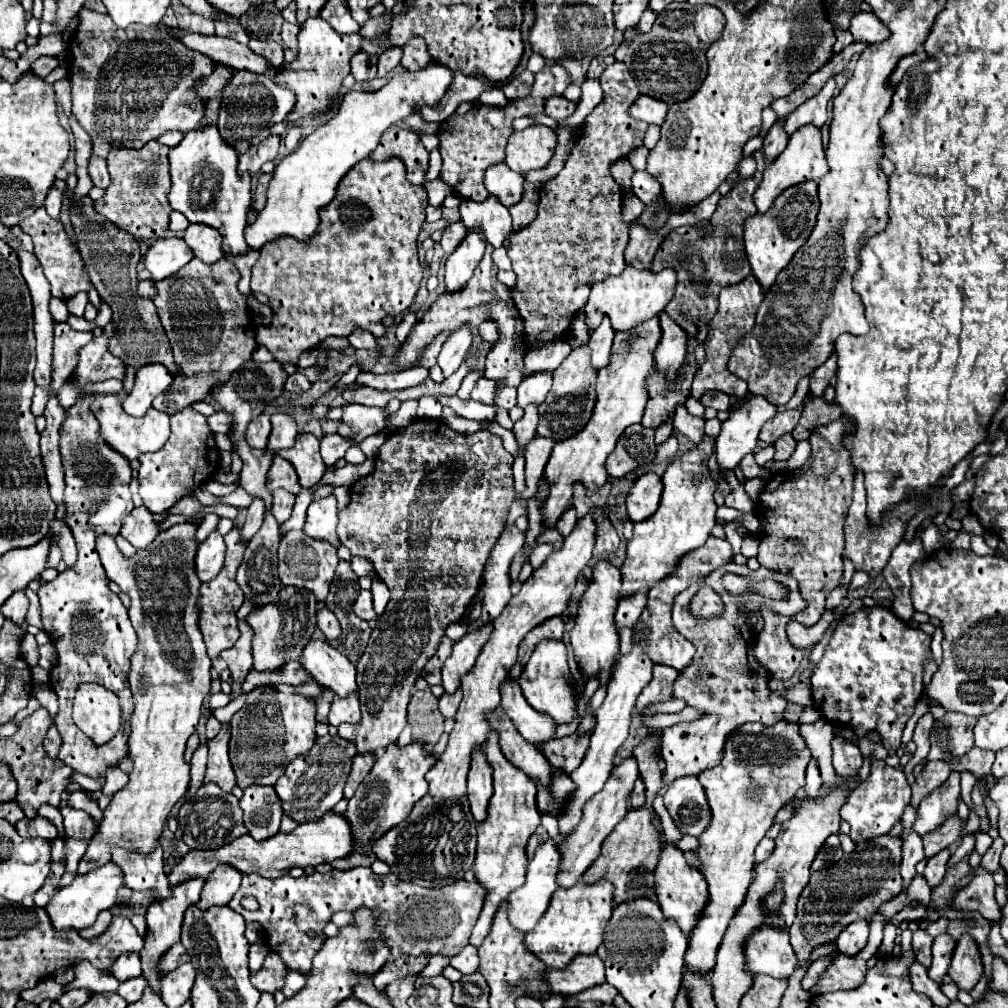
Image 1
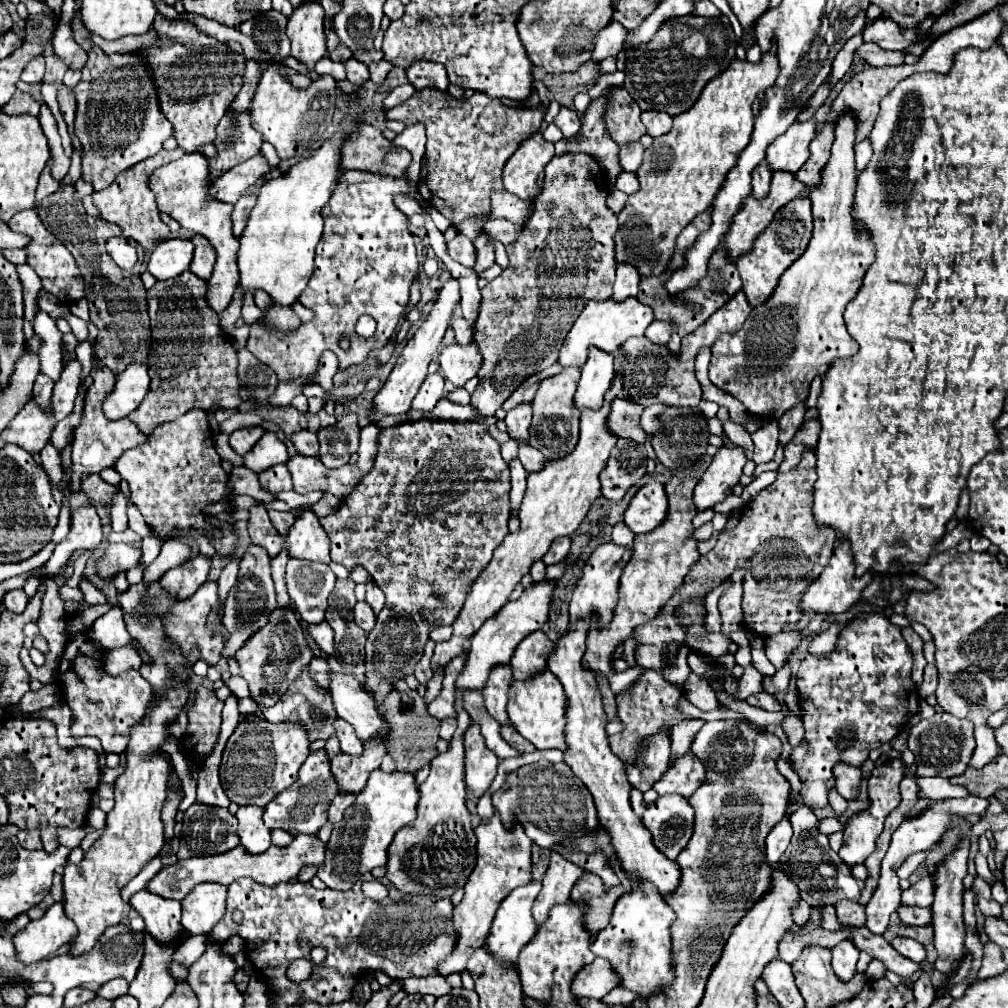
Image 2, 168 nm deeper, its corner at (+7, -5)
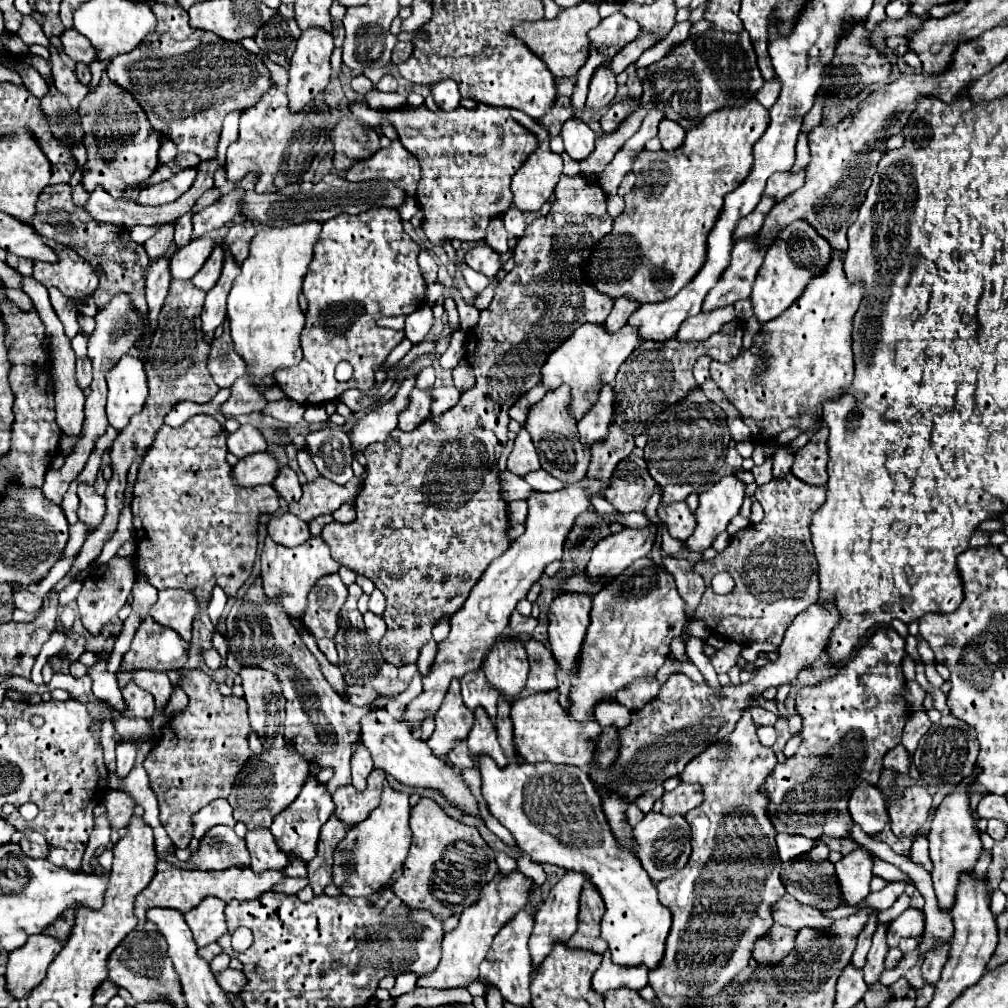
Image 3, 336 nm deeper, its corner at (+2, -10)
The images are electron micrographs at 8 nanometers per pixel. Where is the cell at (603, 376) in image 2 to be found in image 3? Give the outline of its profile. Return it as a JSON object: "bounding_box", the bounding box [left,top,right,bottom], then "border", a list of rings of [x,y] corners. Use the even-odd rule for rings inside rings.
{"bounding_box":[577,386,613,446],"border":[[[605,386],[601,390],[597,404],[587,412],[585,420],[581,420],[577,424],[581,444],[593,446],[597,442],[605,442],[607,434],[609,434],[611,418],[613,418],[613,390],[611,390],[611,386]]]}

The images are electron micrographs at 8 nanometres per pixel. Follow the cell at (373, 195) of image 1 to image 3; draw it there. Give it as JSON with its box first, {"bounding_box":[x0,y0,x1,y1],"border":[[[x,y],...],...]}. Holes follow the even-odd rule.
{"bounding_box":[277,208,425,406],"border":[[[375,208],[365,214],[339,214],[323,224],[313,248],[313,260],[303,280],[307,298],[305,328],[301,332],[303,360],[297,368],[277,372],[279,388],[303,406],[325,404],[345,390],[371,390],[375,368],[401,344],[405,332],[377,324],[383,316],[407,316],[425,304],[425,280],[417,264],[419,244],[405,234],[399,212]],[[347,360],[353,366],[349,382],[335,380],[335,366]]]}

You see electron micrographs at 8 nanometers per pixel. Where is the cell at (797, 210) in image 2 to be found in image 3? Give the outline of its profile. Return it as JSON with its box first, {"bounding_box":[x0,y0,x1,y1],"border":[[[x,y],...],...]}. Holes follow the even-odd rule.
{"bounding_box":[751,220,831,326],"border":[[[803,220],[789,224],[765,252],[765,262],[753,284],[751,302],[753,302],[755,318],[759,320],[759,324],[763,326],[765,322],[783,314],[803,294],[809,280],[813,280],[815,276],[825,272],[829,262],[831,262],[831,246],[825,238],[821,238]]]}

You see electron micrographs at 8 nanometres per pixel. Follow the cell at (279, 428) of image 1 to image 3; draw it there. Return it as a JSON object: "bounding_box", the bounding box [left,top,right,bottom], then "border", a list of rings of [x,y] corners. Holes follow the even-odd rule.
{"bounding_box":[231,452,277,488],"border":[[[269,452],[245,456],[235,466],[231,466],[233,484],[239,488],[271,484],[275,476],[277,476],[277,462]]]}

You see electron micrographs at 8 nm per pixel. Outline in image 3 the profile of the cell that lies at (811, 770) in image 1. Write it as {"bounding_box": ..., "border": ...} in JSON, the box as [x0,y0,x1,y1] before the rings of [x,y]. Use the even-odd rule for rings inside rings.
{"bounding_box":[781,842,841,912],"border":[[[817,842],[817,848],[813,848],[813,852],[809,852],[803,860],[793,861],[794,870],[781,870],[781,882],[785,884],[787,892],[801,904],[813,906],[821,912],[841,904],[841,892],[827,854],[829,850],[823,846],[823,842]],[[805,860],[813,862],[813,868],[817,870],[812,870]]]}

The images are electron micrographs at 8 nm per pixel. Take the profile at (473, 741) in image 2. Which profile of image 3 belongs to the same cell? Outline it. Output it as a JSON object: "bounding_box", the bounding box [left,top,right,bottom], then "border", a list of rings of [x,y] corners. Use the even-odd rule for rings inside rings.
{"bounding_box":[467,708,507,766],"border":[[[483,708],[475,710],[475,724],[467,736],[467,746],[471,750],[473,760],[477,760],[477,752],[487,752],[499,766],[507,764],[507,758],[497,740],[495,726]]]}

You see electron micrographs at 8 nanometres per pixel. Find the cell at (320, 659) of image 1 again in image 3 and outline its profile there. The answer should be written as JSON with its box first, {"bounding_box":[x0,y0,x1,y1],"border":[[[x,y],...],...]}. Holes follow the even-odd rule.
{"bounding_box":[361,708,481,818],"border":[[[383,708],[371,710],[361,718],[361,742],[363,742],[363,746],[369,748],[375,768],[393,776],[397,782],[401,782],[405,786],[415,786],[415,788],[437,790],[447,798],[447,802],[451,806],[459,808],[463,814],[481,818],[479,804],[477,804],[475,796],[471,794],[469,786],[465,784],[461,772],[457,772],[457,768],[441,764],[441,760],[435,760],[435,756],[429,752],[427,742],[415,738],[413,732],[409,728],[405,728],[405,724],[395,720],[387,710],[383,710]]]}

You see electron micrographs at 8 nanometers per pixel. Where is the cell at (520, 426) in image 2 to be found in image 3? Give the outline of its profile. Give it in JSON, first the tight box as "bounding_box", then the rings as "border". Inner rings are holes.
{"bounding_box":[507,428,541,478],"border":[[[521,428],[515,440],[515,448],[507,458],[507,470],[519,478],[525,478],[529,472],[539,470],[539,468],[541,466],[539,466],[537,452],[533,448],[533,442],[529,440],[529,434],[525,432],[525,428]]]}

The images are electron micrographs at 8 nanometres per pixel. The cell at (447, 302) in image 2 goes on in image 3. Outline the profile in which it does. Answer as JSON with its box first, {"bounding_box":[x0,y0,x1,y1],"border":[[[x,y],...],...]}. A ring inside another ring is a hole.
{"bounding_box":[349,378,415,456],"border":[[[407,378],[399,386],[397,396],[393,400],[389,400],[381,406],[375,406],[363,418],[359,418],[359,422],[353,426],[353,430],[349,434],[353,456],[365,452],[365,448],[375,442],[387,440],[389,432],[393,432],[397,428],[397,412],[401,412],[401,408],[405,408],[409,390],[413,390],[413,386],[415,386],[415,378]]]}

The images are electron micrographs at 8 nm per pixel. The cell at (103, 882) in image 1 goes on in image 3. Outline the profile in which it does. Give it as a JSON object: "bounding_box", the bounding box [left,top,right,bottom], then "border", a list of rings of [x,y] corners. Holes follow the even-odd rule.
{"bounding_box":[5,934,61,1000],"border":[[[39,934],[31,936],[25,948],[9,954],[5,980],[7,990],[15,1000],[25,998],[45,978],[49,964],[61,952],[61,948],[61,942]]]}

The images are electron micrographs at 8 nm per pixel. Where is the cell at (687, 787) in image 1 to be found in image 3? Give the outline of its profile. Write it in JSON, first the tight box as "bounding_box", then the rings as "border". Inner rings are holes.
{"bounding_box":[633,812,691,882],"border":[[[649,812],[635,828],[633,828],[633,840],[635,840],[635,854],[641,860],[645,872],[653,882],[661,882],[669,876],[673,876],[677,870],[681,870],[691,854],[691,836],[689,836],[689,824],[683,816],[663,816],[657,812]]]}

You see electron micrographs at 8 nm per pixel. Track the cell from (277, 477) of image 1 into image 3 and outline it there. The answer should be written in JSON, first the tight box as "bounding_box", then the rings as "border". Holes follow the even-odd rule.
{"bounding_box":[273,468,301,502],"border":[[[283,468],[279,476],[273,482],[273,488],[281,494],[283,500],[287,502],[297,502],[301,498],[301,484],[297,474],[291,468]]]}

